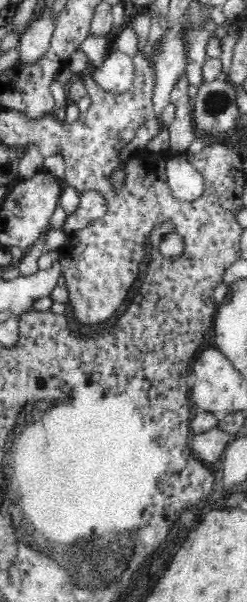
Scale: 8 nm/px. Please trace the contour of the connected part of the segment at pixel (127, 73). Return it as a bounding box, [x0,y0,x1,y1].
[89,50,136,92]

